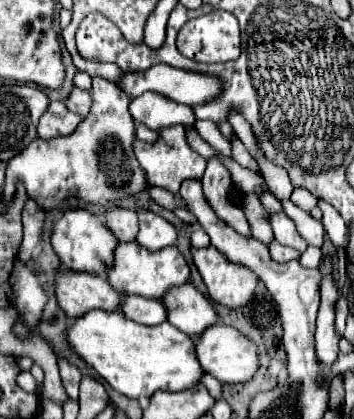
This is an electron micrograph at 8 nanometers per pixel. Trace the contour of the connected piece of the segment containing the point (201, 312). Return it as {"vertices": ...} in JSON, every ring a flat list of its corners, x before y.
{"vertices":[[190,283,170,289,162,299,168,309,168,323,178,327,190,337,200,337,200,333,220,321,214,303,206,299]]}

